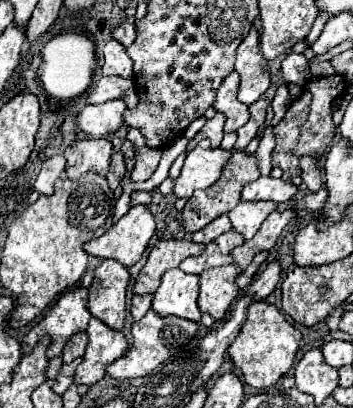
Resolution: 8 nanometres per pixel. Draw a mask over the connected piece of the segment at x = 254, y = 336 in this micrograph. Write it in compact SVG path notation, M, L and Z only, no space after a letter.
M254 302L248 306L246 322L240 334L228 346L228 356L234 362L234 366L240 368L248 386L256 390L266 390L274 386L292 368L300 340L300 330L296 330L276 306L266 302Z

